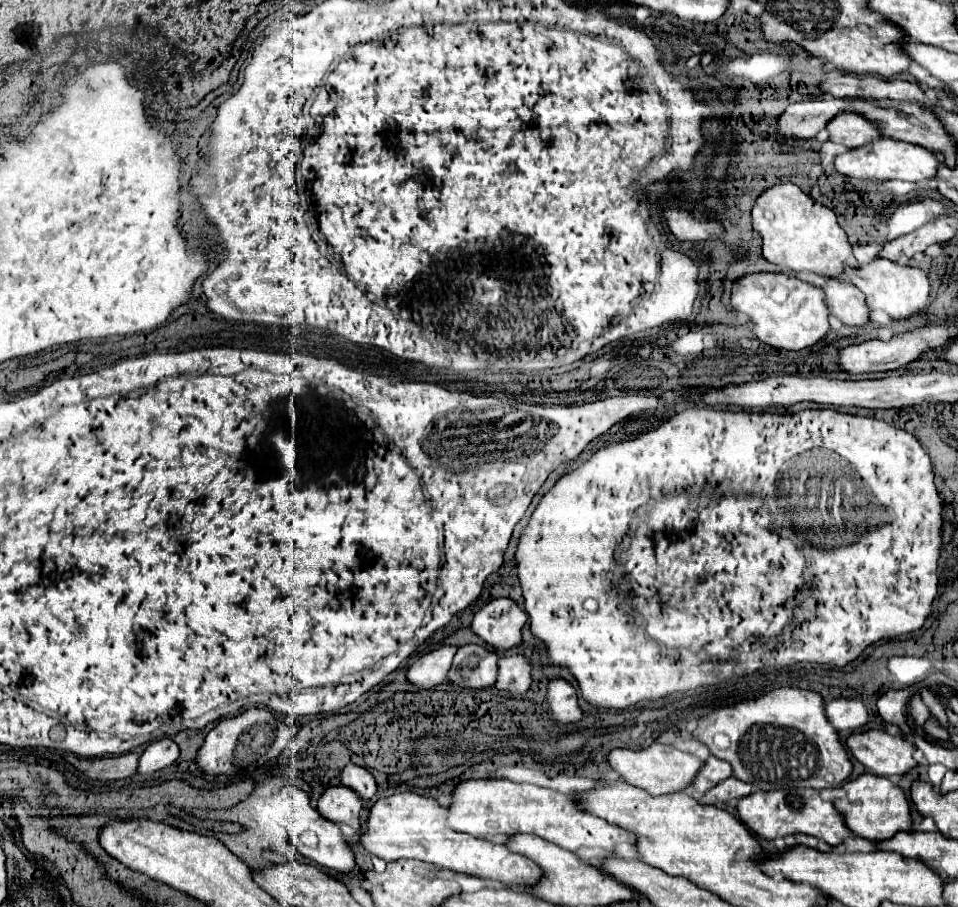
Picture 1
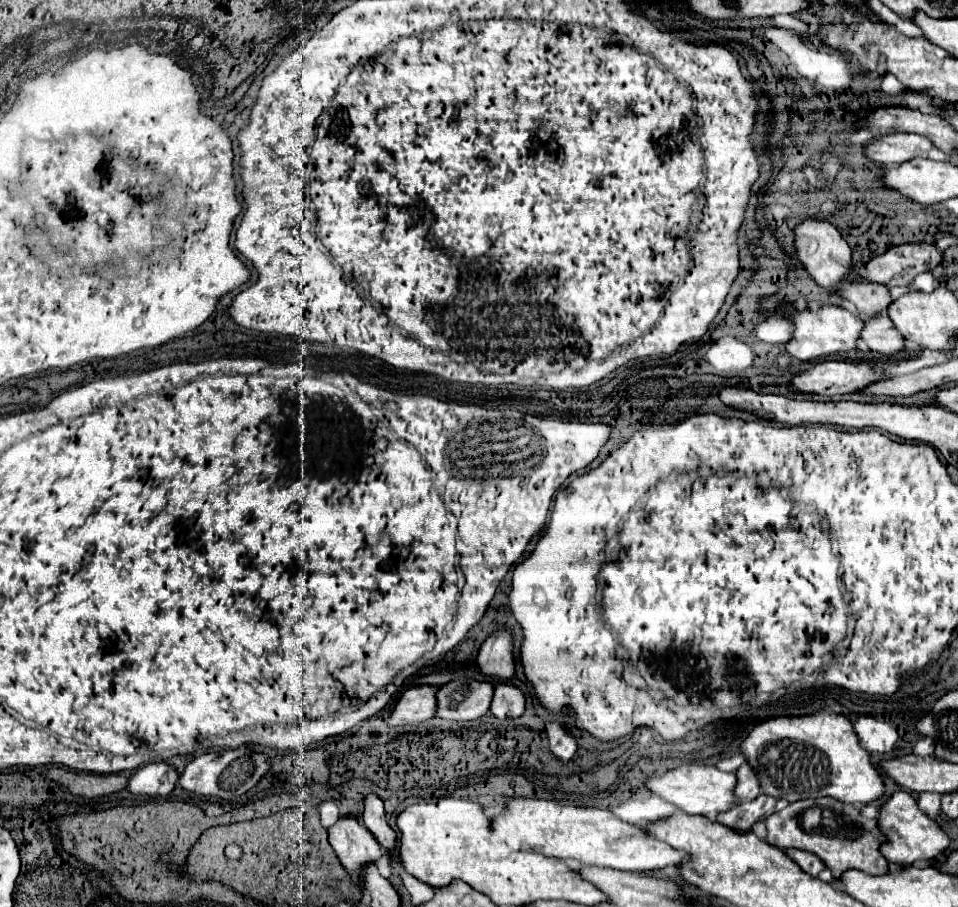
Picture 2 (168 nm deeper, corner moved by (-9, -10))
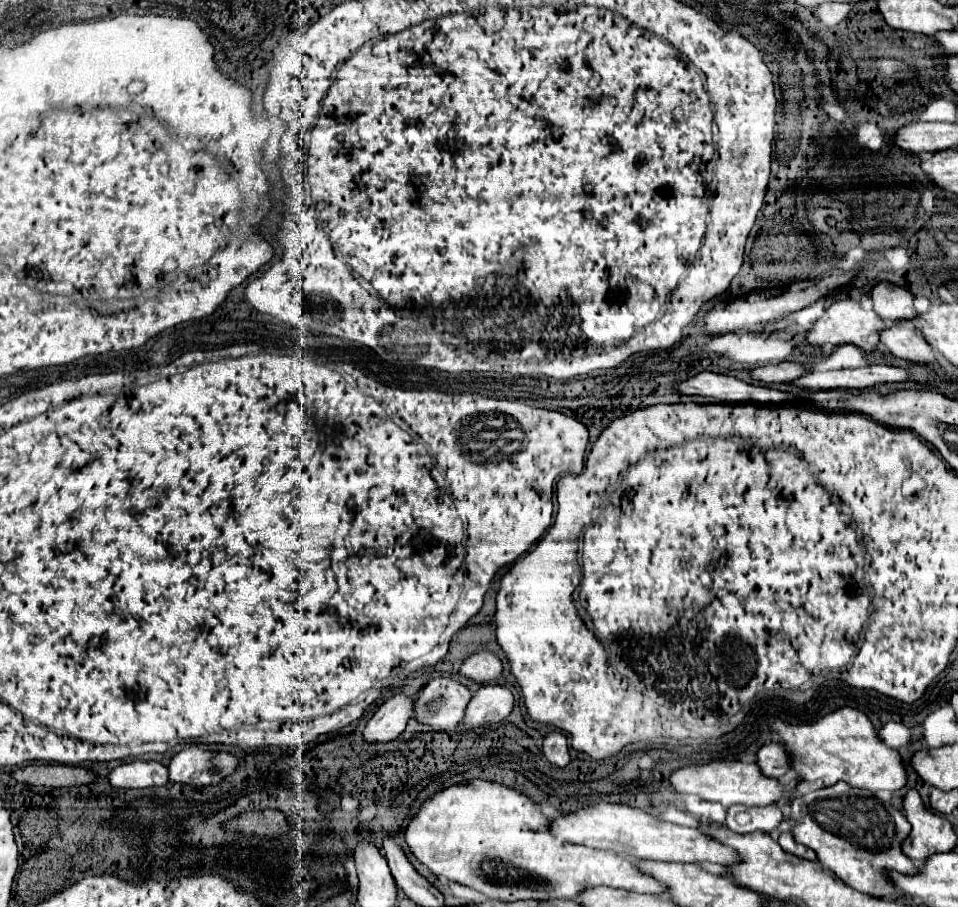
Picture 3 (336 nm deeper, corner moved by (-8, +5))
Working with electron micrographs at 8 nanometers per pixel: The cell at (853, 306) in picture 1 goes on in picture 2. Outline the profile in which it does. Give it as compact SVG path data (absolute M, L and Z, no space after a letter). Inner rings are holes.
M880 312L878 316L868 316L864 320L860 338L866 342L870 350L876 350L888 356L892 356L896 350L902 348L902 334L888 320L886 312Z

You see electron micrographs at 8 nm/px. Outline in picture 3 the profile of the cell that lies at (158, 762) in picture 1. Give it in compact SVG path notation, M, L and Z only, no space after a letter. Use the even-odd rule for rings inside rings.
M131 761L115 767L109 773L113 789L145 789L159 787L169 781L167 767L155 761Z

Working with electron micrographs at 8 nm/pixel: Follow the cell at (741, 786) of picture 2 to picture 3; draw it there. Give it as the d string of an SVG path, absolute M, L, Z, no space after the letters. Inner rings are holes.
M771 743L759 749L759 767L767 777L781 777L791 769L791 757L783 745Z

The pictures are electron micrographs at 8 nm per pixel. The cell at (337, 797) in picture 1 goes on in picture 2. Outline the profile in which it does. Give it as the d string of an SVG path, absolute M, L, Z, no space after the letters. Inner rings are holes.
M354 814L342 816L334 826L328 828L328 834L334 852L354 880L364 864L376 862L384 854L378 840L374 840L374 834Z

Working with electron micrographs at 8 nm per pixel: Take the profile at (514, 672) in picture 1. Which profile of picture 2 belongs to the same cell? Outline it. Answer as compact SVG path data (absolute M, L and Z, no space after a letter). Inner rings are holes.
M512 682L496 684L490 714L494 714L496 718L518 718L524 714L524 708L526 708L526 696L516 684Z

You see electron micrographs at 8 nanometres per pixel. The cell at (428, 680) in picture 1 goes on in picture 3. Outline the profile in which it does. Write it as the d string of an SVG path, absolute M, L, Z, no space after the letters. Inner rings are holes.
M395 695L387 699L377 713L367 721L363 729L363 739L367 743L389 743L397 739L413 715L413 699L405 695Z

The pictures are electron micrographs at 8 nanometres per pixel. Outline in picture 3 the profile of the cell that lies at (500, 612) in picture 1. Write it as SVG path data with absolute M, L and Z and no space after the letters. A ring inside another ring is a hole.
M493 653L471 655L459 669L459 673L475 683L487 685L501 675L501 661Z

